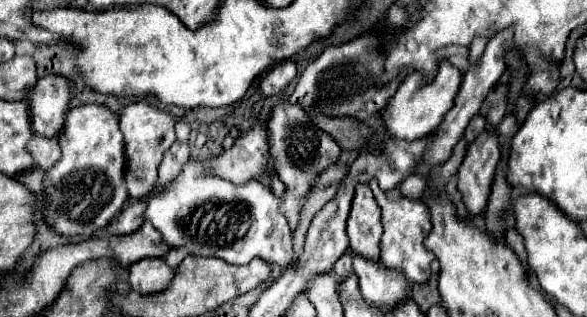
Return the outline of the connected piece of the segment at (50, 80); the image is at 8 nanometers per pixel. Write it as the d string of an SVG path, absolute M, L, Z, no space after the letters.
M46 75L36 81L26 99L30 105L34 133L42 137L56 137L72 99L72 83L60 75Z

